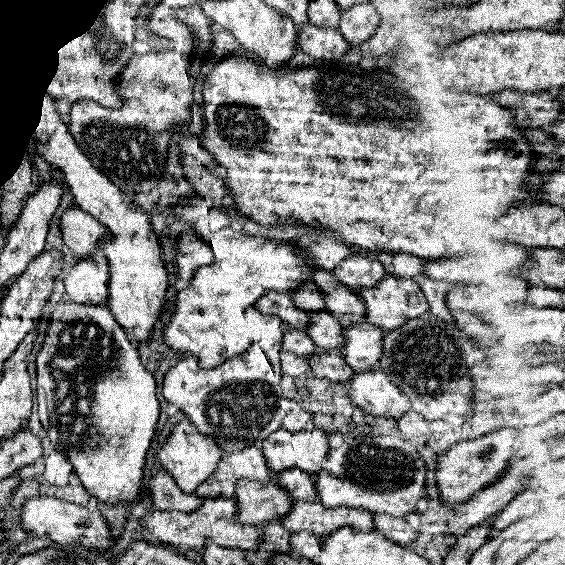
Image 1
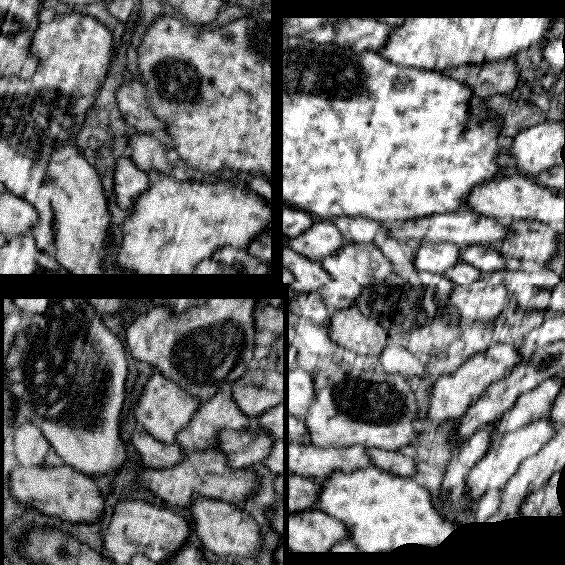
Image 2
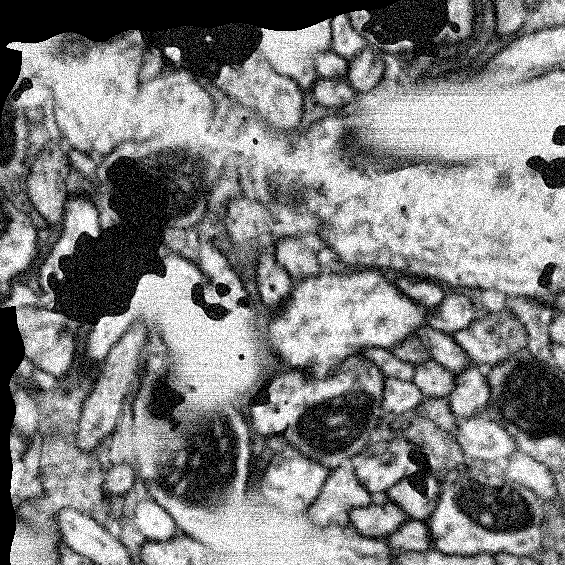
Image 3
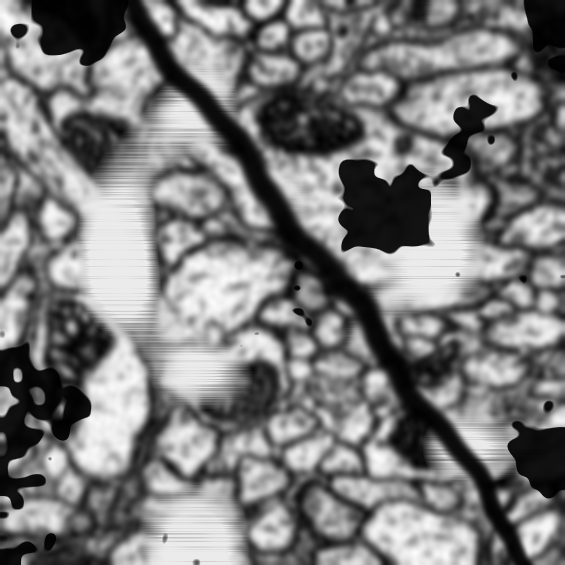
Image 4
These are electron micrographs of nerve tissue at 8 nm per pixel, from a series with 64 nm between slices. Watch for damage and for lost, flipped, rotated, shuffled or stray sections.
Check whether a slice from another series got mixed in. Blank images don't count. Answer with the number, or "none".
none

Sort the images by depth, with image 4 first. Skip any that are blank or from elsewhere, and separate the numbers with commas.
4, 1, 2, 3

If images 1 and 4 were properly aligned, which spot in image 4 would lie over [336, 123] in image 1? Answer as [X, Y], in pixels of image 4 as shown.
[292, 157]

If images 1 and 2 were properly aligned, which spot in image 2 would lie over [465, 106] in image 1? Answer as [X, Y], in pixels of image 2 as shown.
[413, 84]

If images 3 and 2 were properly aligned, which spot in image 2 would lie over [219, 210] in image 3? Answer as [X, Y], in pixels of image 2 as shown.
[116, 102]

